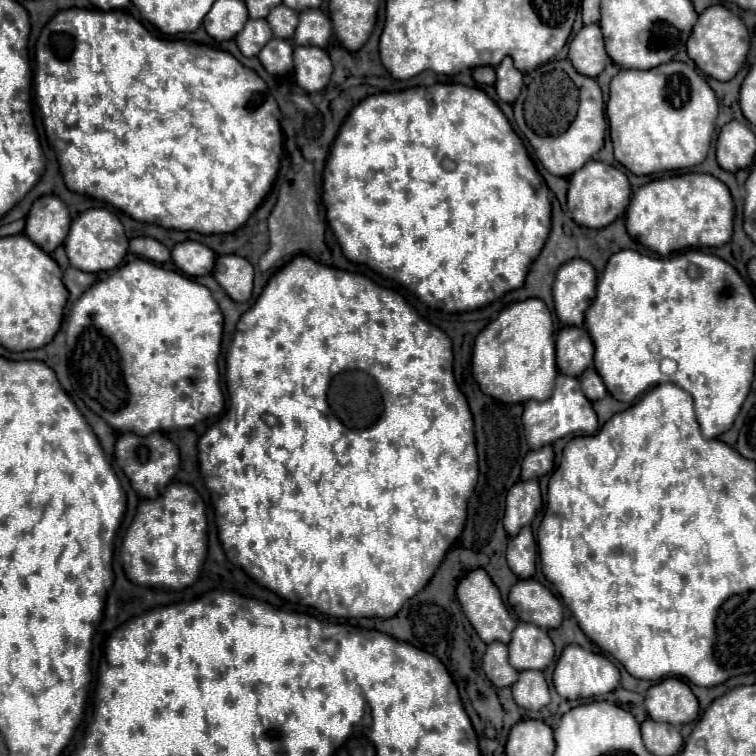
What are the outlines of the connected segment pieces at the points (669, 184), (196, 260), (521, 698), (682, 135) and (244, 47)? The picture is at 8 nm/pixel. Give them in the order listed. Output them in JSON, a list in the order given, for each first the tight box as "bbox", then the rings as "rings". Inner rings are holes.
[{"bbox":[626,172,734,256],"rings":[[[686,172],[640,186],[626,210],[626,230],[642,246],[668,256],[686,248],[714,248],[732,238],[734,204],[730,190],[710,174]]]},{"bbox":[172,240,216,276],"rings":[[[186,240],[172,248],[174,264],[188,276],[210,274],[214,268],[214,258],[216,254],[196,240]]]},{"bbox":[512,672,550,710],"rings":[[[520,672],[512,684],[512,696],[526,710],[540,710],[550,702],[550,690],[542,672]]]},{"bbox":[606,60,718,176],"rings":[[[672,60],[650,70],[622,68],[610,82],[606,116],[616,160],[632,174],[644,176],[690,168],[706,158],[718,116],[718,100],[694,68]]]},{"bbox":[236,20,272,56],"rings":[[[248,20],[242,32],[236,36],[236,44],[244,56],[256,56],[270,38],[272,32],[266,20]]]}]

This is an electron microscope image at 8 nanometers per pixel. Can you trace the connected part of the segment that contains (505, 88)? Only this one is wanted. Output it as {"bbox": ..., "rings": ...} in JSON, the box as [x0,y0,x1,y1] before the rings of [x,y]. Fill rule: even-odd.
{"bbox":[496,56,522,104],"rings":[[[506,56],[498,66],[496,66],[496,92],[502,102],[512,104],[518,98],[518,92],[522,88],[522,72],[514,68],[510,56]]]}

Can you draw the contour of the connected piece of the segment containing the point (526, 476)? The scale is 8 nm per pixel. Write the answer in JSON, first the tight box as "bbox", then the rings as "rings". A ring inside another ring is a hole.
{"bbox":[522,446,554,480],"rings":[[[552,446],[540,448],[540,450],[532,450],[524,456],[522,462],[522,480],[530,480],[530,478],[540,478],[544,474],[548,474],[554,466],[554,452]]]}

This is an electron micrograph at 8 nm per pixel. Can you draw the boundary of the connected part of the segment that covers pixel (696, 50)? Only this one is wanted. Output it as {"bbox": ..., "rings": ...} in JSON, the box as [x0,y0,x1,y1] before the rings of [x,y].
{"bbox":[686,4,750,80],"rings":[[[716,4],[706,8],[700,16],[698,22],[690,34],[690,40],[686,42],[688,48],[688,56],[694,60],[694,64],[706,74],[712,76],[716,80],[730,80],[734,78],[734,74],[740,70],[740,66],[744,64],[744,58],[748,54],[750,48],[750,38],[748,38],[748,28],[746,24],[732,14],[726,6]]]}

